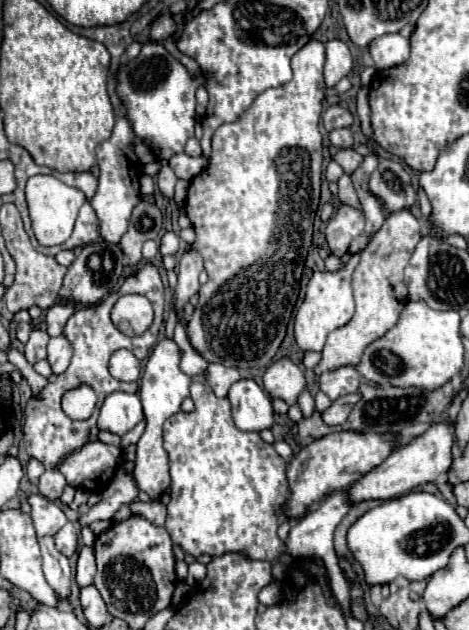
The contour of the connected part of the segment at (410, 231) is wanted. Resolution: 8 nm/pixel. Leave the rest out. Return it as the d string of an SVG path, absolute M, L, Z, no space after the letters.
M403 209L383 221L381 229L375 233L375 237L363 249L361 261L351 279L351 287L353 287L353 295L355 295L355 315L345 327L335 329L327 337L323 357L321 357L319 365L315 367L317 377L327 371L345 367L345 365L357 365L365 347L369 343L373 343L375 339L383 337L397 323L399 313L403 311L403 307L407 303L407 287L403 283L403 269L405 269L407 261L411 259L411 253L415 251L419 239L421 239L419 223L411 211Z

